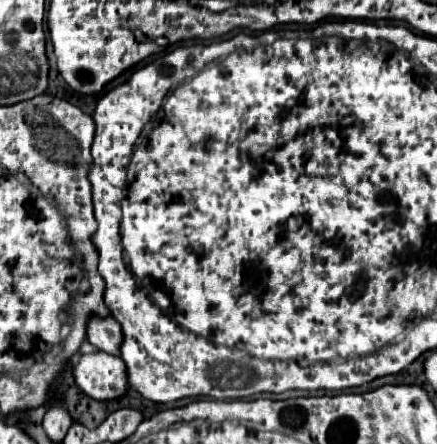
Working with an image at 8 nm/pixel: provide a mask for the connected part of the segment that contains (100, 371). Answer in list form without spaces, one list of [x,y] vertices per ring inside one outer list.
[[[106,352],[82,354],[72,366],[72,374],[80,390],[94,400],[114,400],[128,388],[124,362]]]

